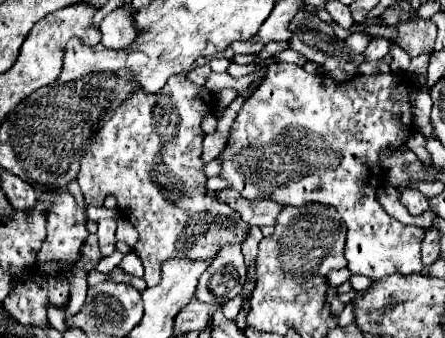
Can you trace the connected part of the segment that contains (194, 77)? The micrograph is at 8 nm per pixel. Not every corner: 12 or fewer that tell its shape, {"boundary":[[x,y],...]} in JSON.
{"boundary":[[209,64],[193,68],[187,76],[195,86],[203,86],[211,68]]}

